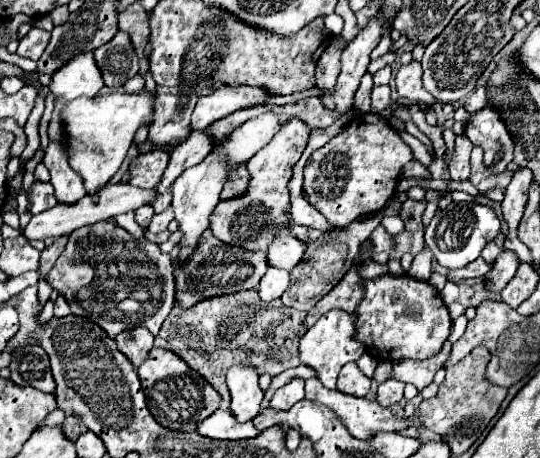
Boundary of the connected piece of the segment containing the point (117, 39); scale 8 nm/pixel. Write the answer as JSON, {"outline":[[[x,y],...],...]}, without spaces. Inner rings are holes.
{"outline":[[[116,32],[108,46],[96,48],[96,62],[106,86],[122,86],[138,72],[138,56],[126,32]]]}

